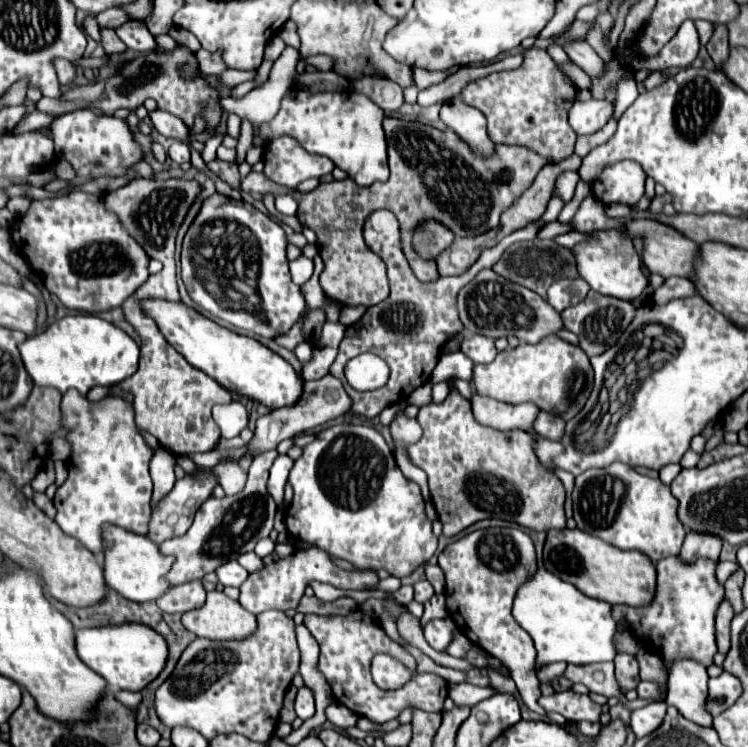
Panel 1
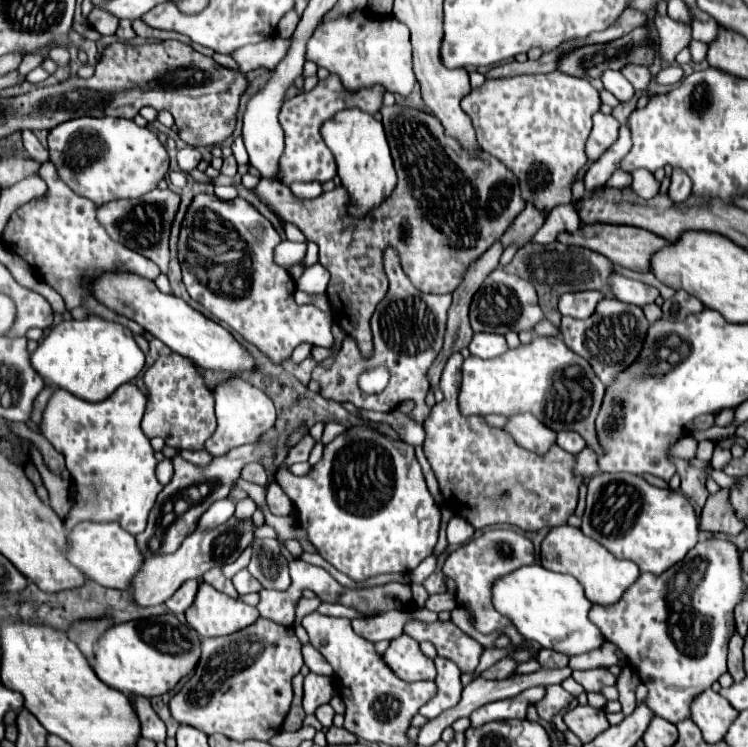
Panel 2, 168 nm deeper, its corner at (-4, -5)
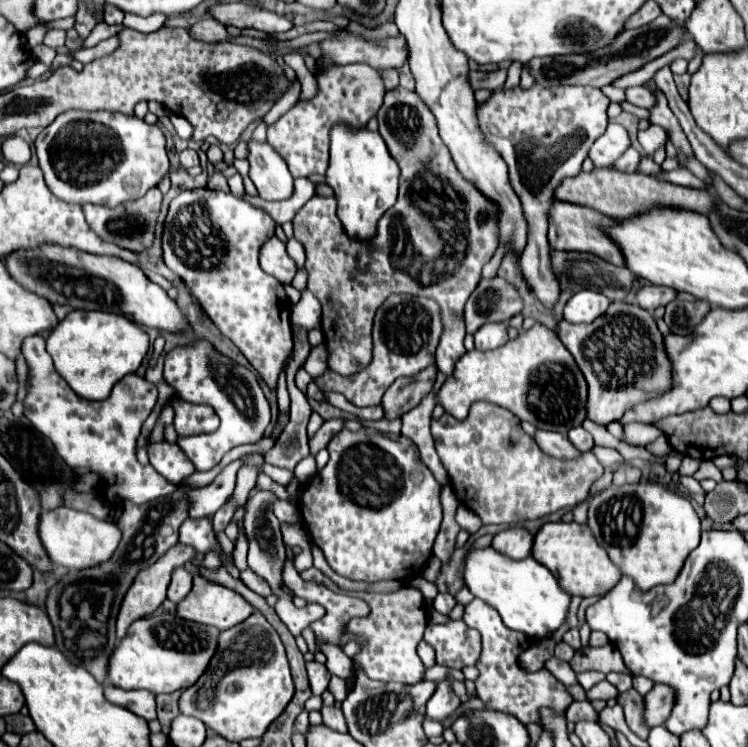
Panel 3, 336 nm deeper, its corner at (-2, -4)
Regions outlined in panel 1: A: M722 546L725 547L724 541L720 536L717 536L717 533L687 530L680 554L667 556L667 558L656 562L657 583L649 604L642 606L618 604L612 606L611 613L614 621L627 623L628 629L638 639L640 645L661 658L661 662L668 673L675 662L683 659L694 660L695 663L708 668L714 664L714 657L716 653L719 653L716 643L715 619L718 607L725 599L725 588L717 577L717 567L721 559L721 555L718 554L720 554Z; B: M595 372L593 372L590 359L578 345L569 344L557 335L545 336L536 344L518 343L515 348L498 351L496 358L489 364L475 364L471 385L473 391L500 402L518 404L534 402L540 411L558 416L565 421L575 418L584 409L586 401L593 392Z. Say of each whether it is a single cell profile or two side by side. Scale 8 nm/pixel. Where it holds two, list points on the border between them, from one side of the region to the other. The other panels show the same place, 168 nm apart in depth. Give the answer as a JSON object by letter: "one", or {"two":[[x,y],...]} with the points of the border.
{"A":{"two":[[679,554],[686,561],[695,559],[698,556],[719,560]]},"B":"one"}

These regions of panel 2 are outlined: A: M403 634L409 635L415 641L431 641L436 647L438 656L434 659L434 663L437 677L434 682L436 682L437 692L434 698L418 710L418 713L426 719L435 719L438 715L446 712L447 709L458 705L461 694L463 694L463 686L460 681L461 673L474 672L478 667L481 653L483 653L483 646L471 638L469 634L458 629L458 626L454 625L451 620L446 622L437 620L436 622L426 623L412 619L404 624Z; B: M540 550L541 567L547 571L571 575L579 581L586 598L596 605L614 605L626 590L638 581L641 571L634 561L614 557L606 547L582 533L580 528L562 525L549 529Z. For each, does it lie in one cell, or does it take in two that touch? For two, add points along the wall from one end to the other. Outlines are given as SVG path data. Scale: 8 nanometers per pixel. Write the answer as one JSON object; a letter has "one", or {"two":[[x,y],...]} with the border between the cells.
{"A":{"two":[[438,656],[452,661],[461,672]]},"B":"one"}

